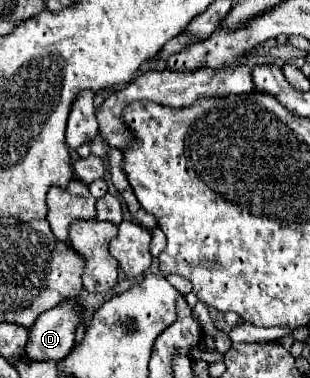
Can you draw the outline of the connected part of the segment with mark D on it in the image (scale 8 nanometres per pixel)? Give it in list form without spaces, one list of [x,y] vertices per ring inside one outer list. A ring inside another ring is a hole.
[[[66,300],[60,306],[42,312],[30,328],[30,340],[24,356],[30,360],[54,360],[60,362],[74,346],[74,332],[84,314],[76,300]]]

